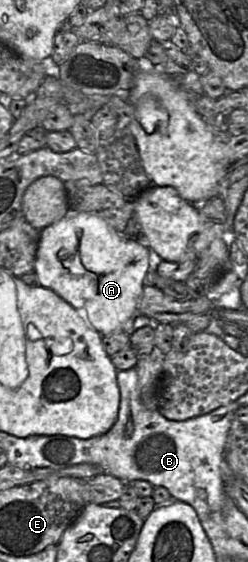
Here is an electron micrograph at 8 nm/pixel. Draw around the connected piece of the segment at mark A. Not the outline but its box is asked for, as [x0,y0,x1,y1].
[34,211,150,335]

